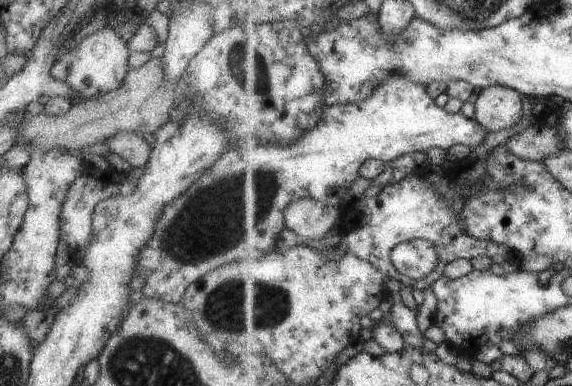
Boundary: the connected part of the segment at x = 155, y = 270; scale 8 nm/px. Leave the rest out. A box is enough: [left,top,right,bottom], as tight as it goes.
[133,73,489,303]

